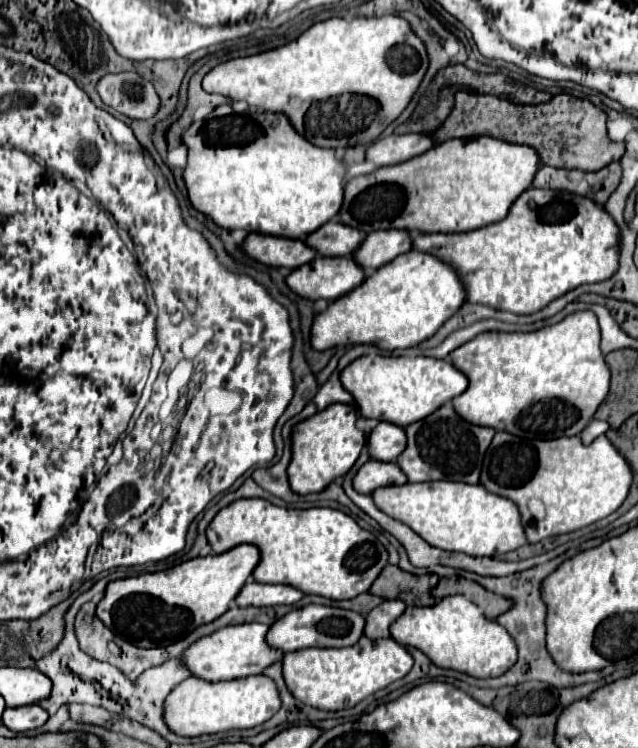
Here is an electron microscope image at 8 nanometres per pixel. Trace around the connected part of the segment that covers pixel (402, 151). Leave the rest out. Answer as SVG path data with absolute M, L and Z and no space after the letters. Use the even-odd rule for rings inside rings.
M393 134L375 140L365 150L365 160L373 162L375 166L393 166L427 152L431 146L433 142L427 134L405 134L405 136Z

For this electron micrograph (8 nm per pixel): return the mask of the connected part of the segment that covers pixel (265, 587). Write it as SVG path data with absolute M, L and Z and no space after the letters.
M247 580L247 584L239 590L235 602L237 606L277 606L277 604L295 604L301 600L301 592L293 586L281 584L259 584L255 580Z

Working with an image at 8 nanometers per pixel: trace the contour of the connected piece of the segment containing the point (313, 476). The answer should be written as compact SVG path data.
M331 404L315 416L295 424L291 432L291 462L287 466L289 486L297 494L321 492L337 476L347 474L359 458L365 436L355 426L357 412L351 404Z

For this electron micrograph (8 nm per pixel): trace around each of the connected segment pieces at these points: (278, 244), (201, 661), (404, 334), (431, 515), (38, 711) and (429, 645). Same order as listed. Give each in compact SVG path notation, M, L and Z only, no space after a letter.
M249 234L241 250L267 266L285 266L285 268L299 268L315 258L315 250L307 248L303 240L289 240L289 238L275 238L263 234Z
M239 624L239 626L225 626L219 628L197 642L193 642L187 650L183 650L181 660L187 666L187 670L203 678L207 682L221 682L221 680L233 680L233 678L243 678L251 674L261 674L271 662L279 660L283 654L279 650L273 650L265 642L267 626L265 624Z
M405 252L383 268L377 268L359 288L331 302L313 318L311 348L329 350L337 346L373 344L383 350L411 348L439 330L443 320L465 302L465 288L453 268L425 252Z
M419 482L403 486L383 486L371 492L379 510L407 524L431 546L469 556L493 556L517 550L527 544L519 524L519 512L511 500L493 496L479 484L463 482Z
M27 704L21 708L5 708L3 724L13 732L27 732L47 722L49 714L39 704Z
M461 594L447 596L429 608L405 608L403 616L389 626L389 632L397 644L419 648L435 666L457 670L473 678L501 676L507 666L515 664L517 656L509 632L493 624L493 620L487 620L475 602Z

